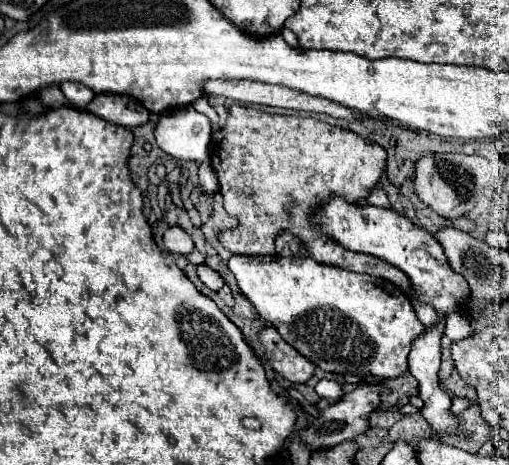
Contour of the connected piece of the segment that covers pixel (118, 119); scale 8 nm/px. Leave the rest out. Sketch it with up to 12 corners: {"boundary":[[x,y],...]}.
{"boundary":[[94,96],[86,110],[112,124],[136,128],[150,112],[130,96]]}

